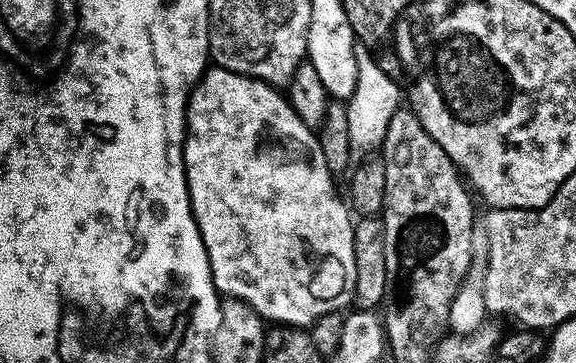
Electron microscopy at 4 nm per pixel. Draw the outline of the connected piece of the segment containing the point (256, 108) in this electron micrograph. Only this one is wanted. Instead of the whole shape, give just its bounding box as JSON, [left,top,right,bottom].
[182,67,356,327]

